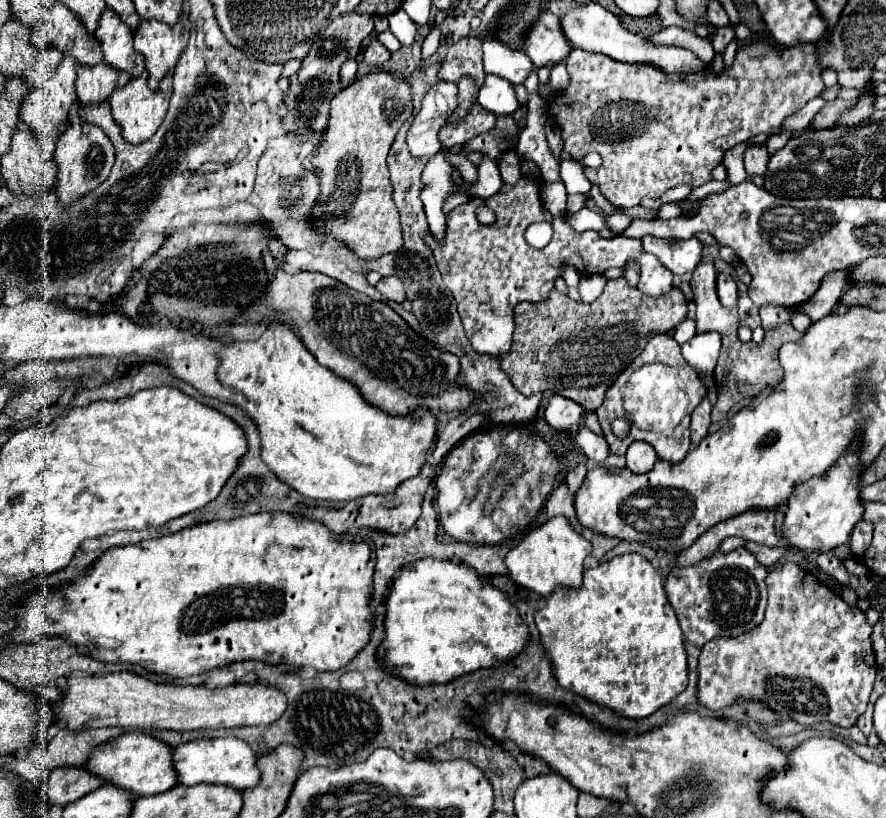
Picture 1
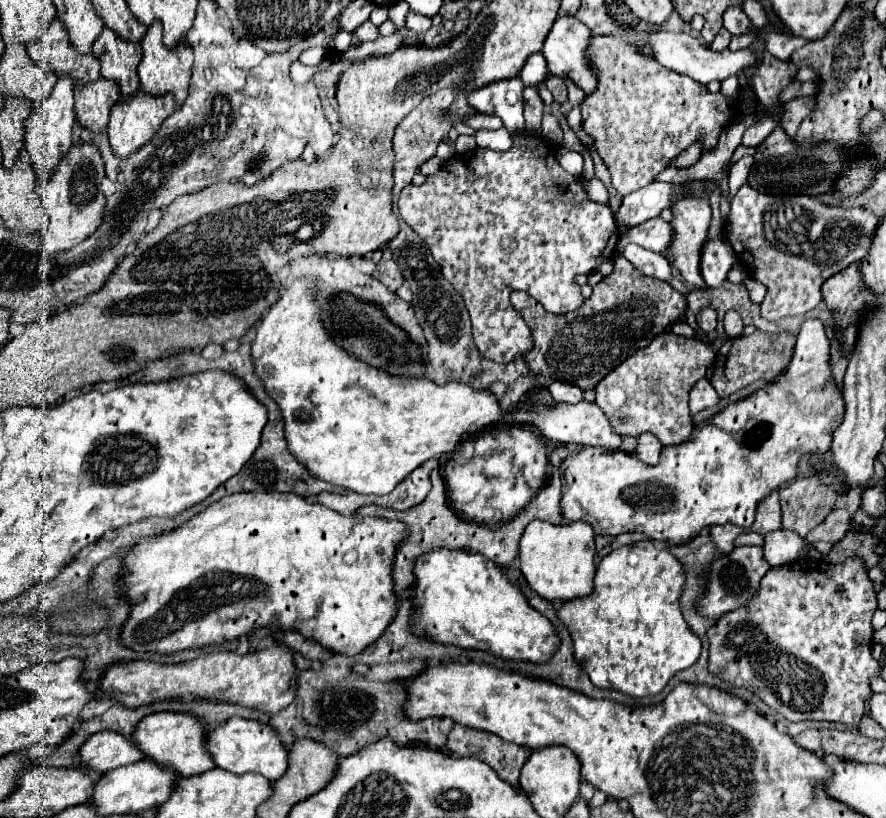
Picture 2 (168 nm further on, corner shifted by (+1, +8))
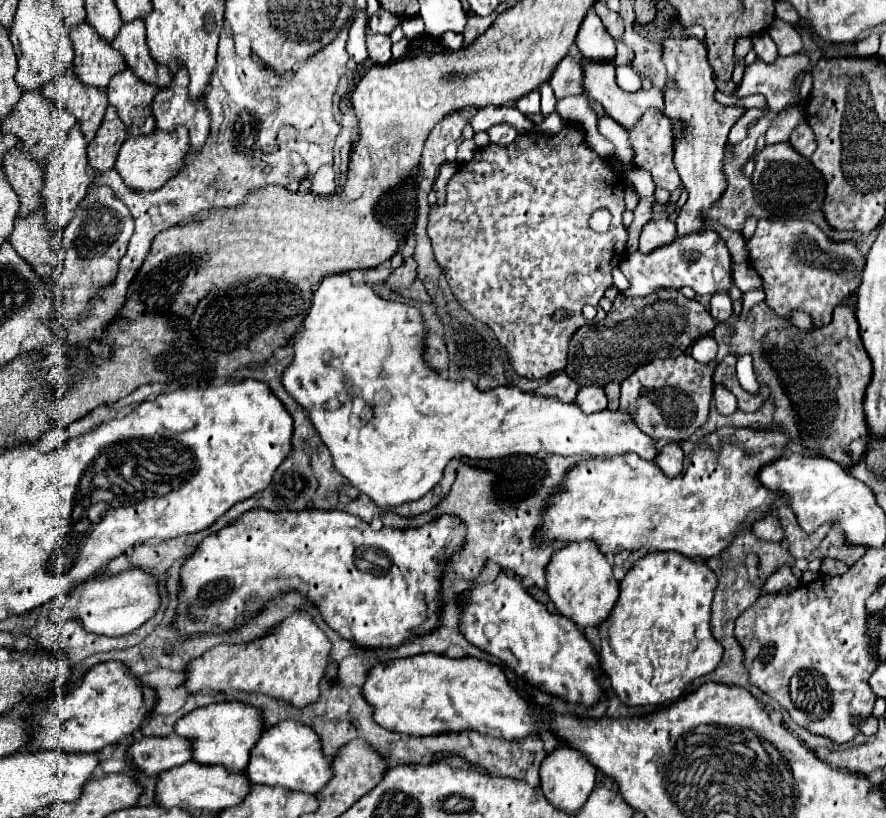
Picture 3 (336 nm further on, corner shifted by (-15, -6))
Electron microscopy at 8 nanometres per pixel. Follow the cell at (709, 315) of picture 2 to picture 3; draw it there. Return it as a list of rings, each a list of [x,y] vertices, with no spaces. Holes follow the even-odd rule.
[[[718,291],[718,293],[712,295],[712,299],[710,299],[710,313],[720,323],[730,319],[730,315],[732,315],[732,299],[730,299],[728,291]]]

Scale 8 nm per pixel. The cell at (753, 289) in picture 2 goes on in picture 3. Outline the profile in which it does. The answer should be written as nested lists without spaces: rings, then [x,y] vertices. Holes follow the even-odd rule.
[[[734,263],[732,265],[732,281],[734,281],[734,285],[742,293],[746,293],[746,291],[750,291],[754,287],[760,287],[760,283],[762,283],[758,279],[756,271],[752,271],[752,265],[750,263]]]

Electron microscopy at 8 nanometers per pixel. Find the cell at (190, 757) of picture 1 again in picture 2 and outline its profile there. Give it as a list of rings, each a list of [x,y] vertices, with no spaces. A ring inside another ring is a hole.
[[[228,719],[206,735],[206,751],[212,757],[214,765],[232,773],[258,773],[268,777],[268,781],[276,781],[286,771],[286,747],[276,737],[274,729],[250,721],[250,719]]]

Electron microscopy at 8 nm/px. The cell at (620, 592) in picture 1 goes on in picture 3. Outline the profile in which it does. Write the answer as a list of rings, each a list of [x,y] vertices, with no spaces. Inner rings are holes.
[[[648,553],[642,559],[638,559],[634,563],[634,567],[626,573],[626,577],[620,581],[620,597],[610,613],[610,617],[598,627],[600,631],[600,661],[602,661],[602,669],[606,671],[606,675],[610,677],[612,689],[616,691],[616,695],[620,697],[622,703],[630,705],[630,707],[648,707],[648,705],[670,705],[674,701],[680,699],[680,695],[684,693],[686,685],[692,683],[696,677],[708,675],[716,669],[716,665],[722,659],[722,647],[720,643],[714,639],[712,631],[710,631],[710,605],[712,605],[712,595],[716,589],[716,573],[706,565],[706,561],[700,559],[688,559],[684,555],[676,555],[676,553]]]

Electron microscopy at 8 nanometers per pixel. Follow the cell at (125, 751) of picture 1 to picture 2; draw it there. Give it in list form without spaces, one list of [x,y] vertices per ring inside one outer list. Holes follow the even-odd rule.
[[[152,713],[144,717],[132,731],[132,741],[140,749],[144,759],[150,759],[156,765],[170,769],[178,777],[200,775],[216,767],[210,755],[204,751],[204,737],[206,737],[204,723],[192,715],[180,715],[180,713]]]

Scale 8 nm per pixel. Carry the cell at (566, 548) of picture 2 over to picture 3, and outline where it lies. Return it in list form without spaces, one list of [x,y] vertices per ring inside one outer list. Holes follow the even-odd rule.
[[[594,541],[570,543],[556,551],[546,569],[548,595],[556,605],[558,613],[572,619],[578,627],[598,627],[612,611],[618,599],[618,581],[614,579],[612,565],[600,553]]]

